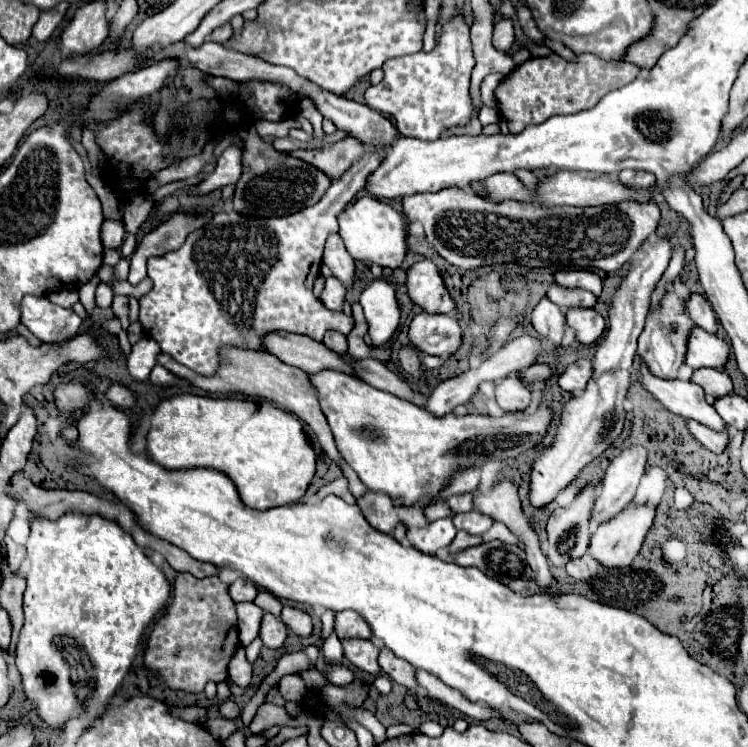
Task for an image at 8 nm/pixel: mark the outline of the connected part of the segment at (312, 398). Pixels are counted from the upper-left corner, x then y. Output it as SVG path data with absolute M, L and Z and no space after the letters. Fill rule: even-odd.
M226 346L222 348L222 362L220 362L220 368L216 374L212 376L202 376L194 370L188 370L184 366L180 366L172 356L160 352L158 354L158 364L164 366L168 372L172 372L174 376L178 378L184 378L188 380L192 386L208 392L208 394L242 394L242 396L252 396L252 398L268 398L270 402L274 402L278 408L286 410L286 412L292 412L294 416L298 416L320 440L320 446L322 450L342 466L344 470L344 476L350 480L350 490L352 494L358 498L362 494L366 494L366 486L358 480L358 476L340 460L340 454L336 450L336 444L334 444L334 438L332 438L332 432L330 432L330 426L318 406L318 398L316 398L316 392L312 388L312 384L308 382L308 374L298 370L298 368L290 368L288 364L282 364L276 356L268 354L268 352L256 352L256 350L246 350L246 348L238 348L238 346Z

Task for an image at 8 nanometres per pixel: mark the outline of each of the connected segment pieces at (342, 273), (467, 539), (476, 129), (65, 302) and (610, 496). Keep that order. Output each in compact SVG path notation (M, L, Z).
M330 234L330 236L326 238L324 264L332 270L332 274L334 274L336 278L340 278L340 280L346 284L346 288L352 286L352 280L354 280L354 260L352 260L352 256L346 252L340 234Z
M460 530L460 532L456 534L456 538L452 540L452 544L448 546L448 552L454 556L454 554L458 554L458 552L470 548L470 546L478 546L480 542L482 542L480 536L470 536L470 534L466 534L464 530Z
M474 114L468 124L464 124L464 126L454 126L454 128L450 130L450 134L468 134L468 136L478 136L480 132L482 132L482 124L480 124L480 120L478 120L478 114Z
M60 290L60 292L52 292L48 298L50 298L54 304L62 306L62 308L72 308L72 306L78 302L78 292L76 292L76 290L72 290L72 292Z
M630 446L610 460L594 504L594 526L610 520L610 516L616 516L632 502L640 478L644 476L646 458L648 452L644 446Z

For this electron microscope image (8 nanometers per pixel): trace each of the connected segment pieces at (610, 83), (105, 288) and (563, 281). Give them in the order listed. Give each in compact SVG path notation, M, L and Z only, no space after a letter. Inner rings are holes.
M558 54L530 58L516 66L494 90L500 116L506 120L512 134L522 132L530 124L542 124L558 114L576 114L594 108L610 90L630 84L640 68L628 62L606 62L594 54L574 56L572 62Z
M102 282L102 284L98 286L98 290L96 290L96 306L100 306L100 308L110 308L112 298L114 298L112 284Z
M560 270L554 274L554 282L562 288L582 288L598 296L602 292L602 280L596 272L590 270Z

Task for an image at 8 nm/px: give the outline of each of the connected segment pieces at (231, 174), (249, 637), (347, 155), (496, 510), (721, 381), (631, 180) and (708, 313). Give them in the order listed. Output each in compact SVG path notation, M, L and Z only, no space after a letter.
M234 146L226 148L222 152L222 156L218 158L216 170L206 180L196 184L190 190L190 194L208 194L208 192L214 192L226 184L236 184L240 178L240 168L242 168L240 158L242 158L242 152L238 148L234 148Z
M242 602L242 604L236 604L236 608L238 608L240 642L242 642L242 646L248 646L258 636L264 610L258 608L254 602Z
M346 136L326 148L300 148L290 154L322 168L330 178L338 178L350 164L354 164L354 160L358 160L358 156L362 156L362 152L366 152L366 146L360 140Z
M500 480L496 482L492 488L488 488L486 492L484 490L476 490L474 492L474 510L484 514L484 516L490 516L494 522L502 522L510 528L510 532L522 542L524 546L524 552L526 552L526 560L534 572L534 580L542 586L542 588L548 588L548 584L554 580L550 568L548 568L548 560L546 556L542 554L540 550L540 540L538 540L538 534L536 530L530 526L530 522L524 518L522 514L522 508L520 508L520 498L518 498L518 490L516 486L510 482L510 480Z
M702 368L702 370L694 372L692 380L704 388L706 400L710 404L714 404L718 398L732 392L732 380L726 372L718 372L718 370L712 370L712 368Z
M624 170L622 174L618 174L618 180L630 184L630 186L650 186L654 184L654 174L650 172L642 172L642 170Z
M692 294L688 298L688 312L690 312L690 318L700 326L704 328L706 332L716 332L718 330L718 322L716 322L716 312L712 308L712 304L702 296L702 294Z

